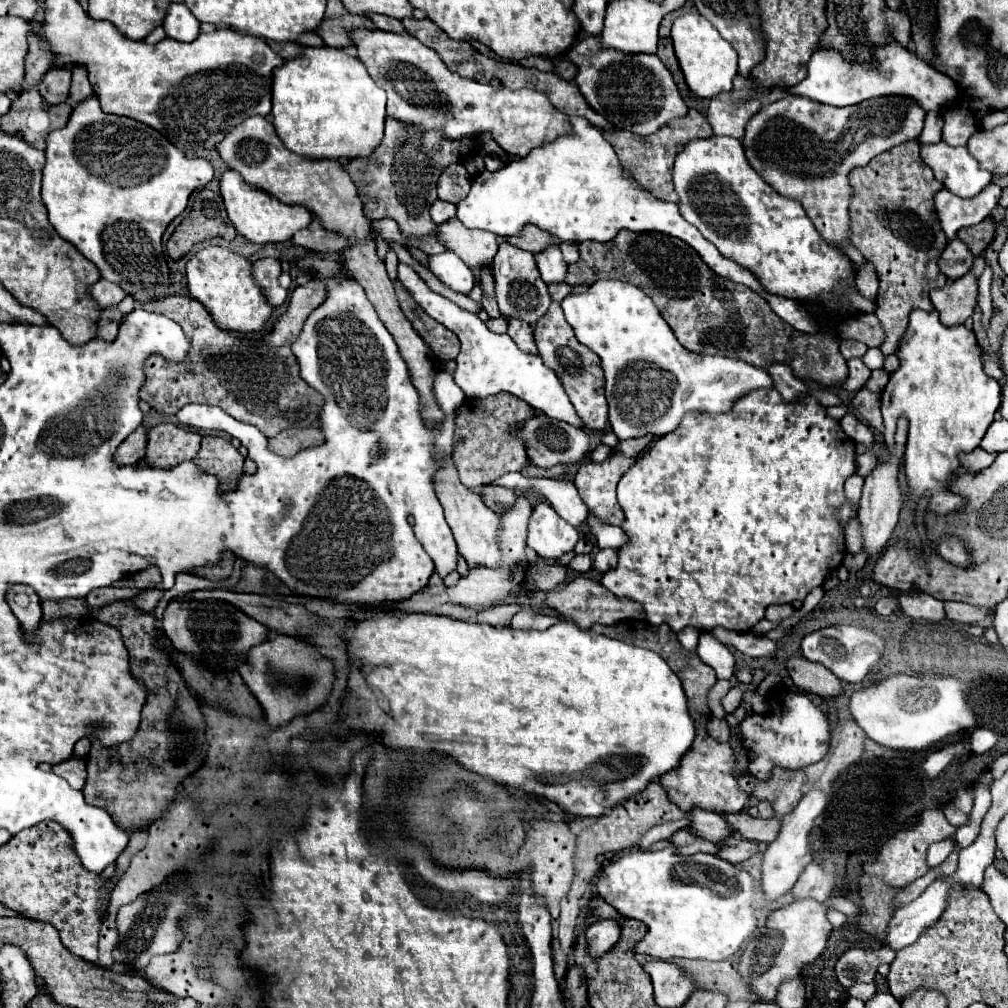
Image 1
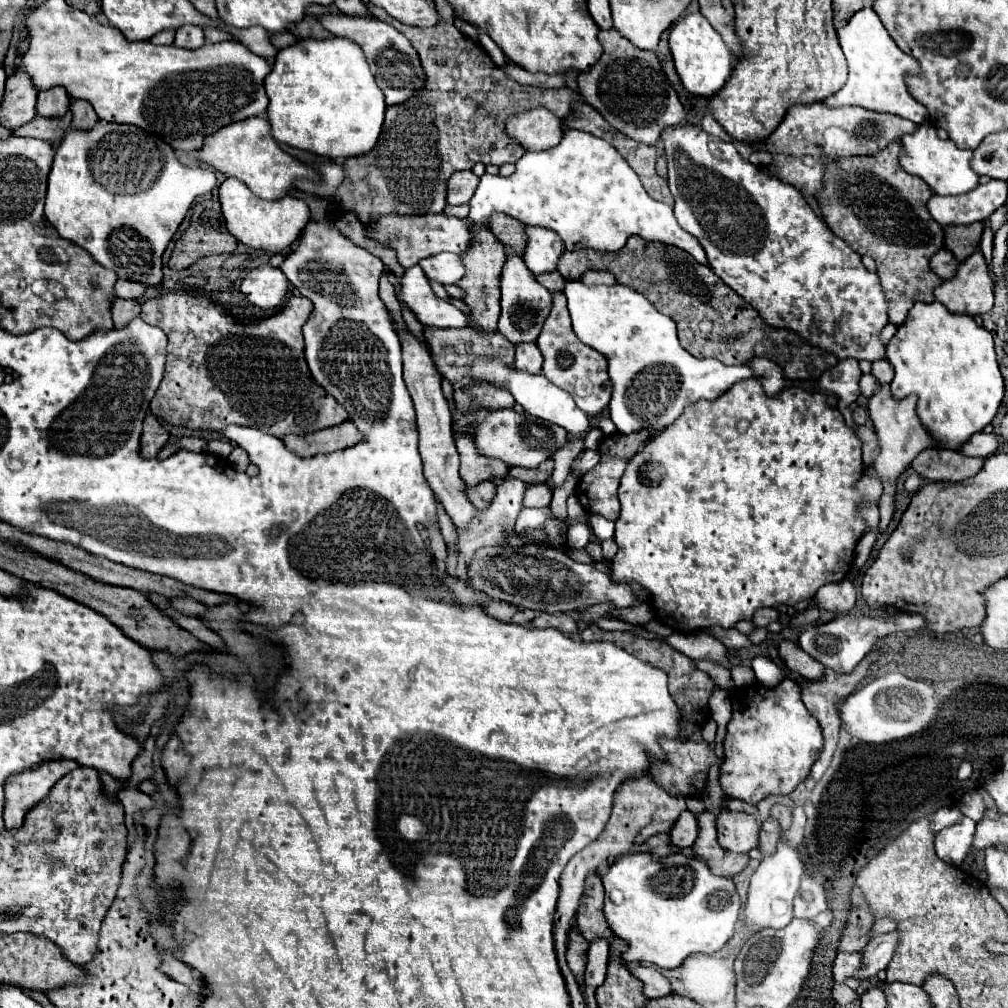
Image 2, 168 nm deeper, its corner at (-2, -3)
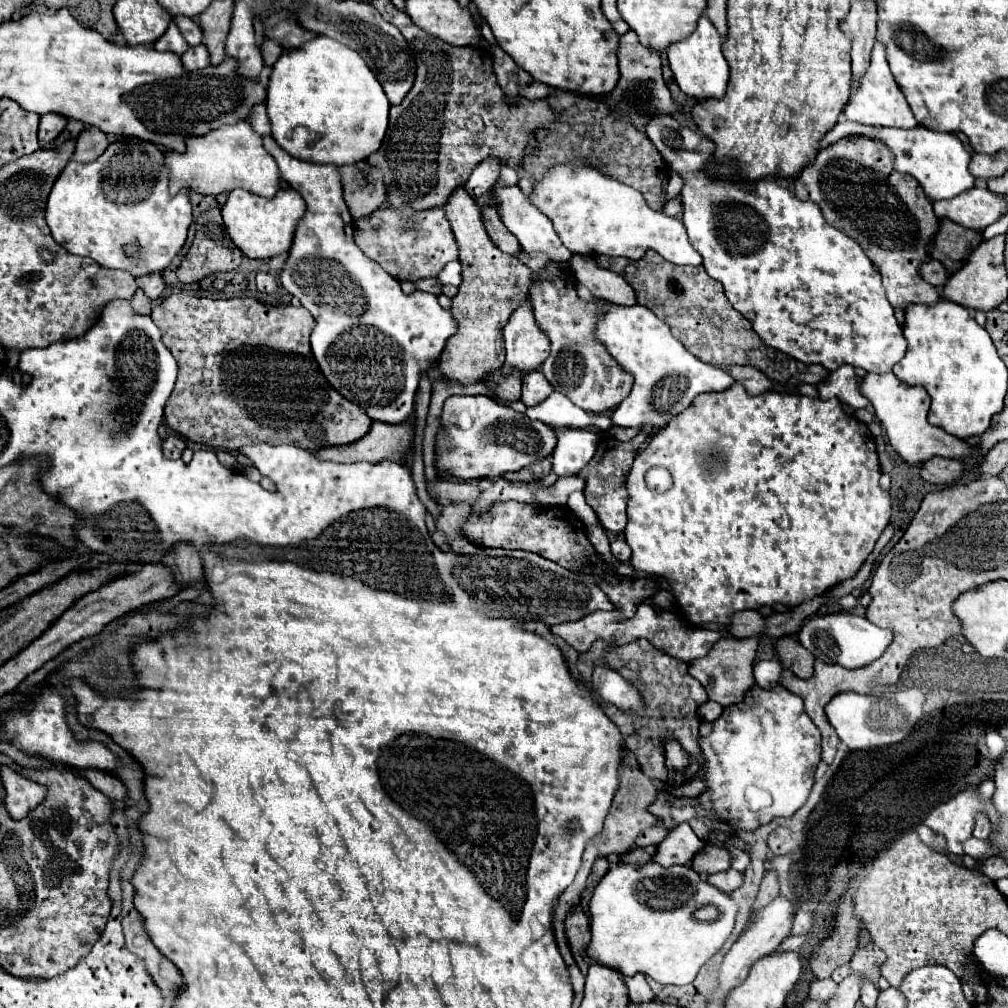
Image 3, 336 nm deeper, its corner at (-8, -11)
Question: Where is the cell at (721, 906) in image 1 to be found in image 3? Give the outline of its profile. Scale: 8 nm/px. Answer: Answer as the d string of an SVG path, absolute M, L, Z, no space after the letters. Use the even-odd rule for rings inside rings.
M652 861L644 867L634 867L618 863L604 875L590 899L592 941L586 953L602 965L612 965L626 977L644 973L658 983L688 985L696 977L698 967L722 949L734 929L736 913L738 903L728 893L702 881L702 877L688 865L662 867Z

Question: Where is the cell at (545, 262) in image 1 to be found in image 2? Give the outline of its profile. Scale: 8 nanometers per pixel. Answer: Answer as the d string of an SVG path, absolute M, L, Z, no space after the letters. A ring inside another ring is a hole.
M524 225L526 229L526 251L524 263L532 273L550 273L556 271L556 263L560 255L566 251L558 233L546 227Z

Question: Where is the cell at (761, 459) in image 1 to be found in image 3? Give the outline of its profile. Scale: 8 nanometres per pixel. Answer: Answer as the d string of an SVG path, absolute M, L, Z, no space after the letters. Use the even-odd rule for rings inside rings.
M742 383L732 385L728 393L702 393L692 401L692 405L672 421L672 425L664 427L650 443L648 447L636 455L632 471L626 481L628 489L628 525L624 529L624 539L632 549L630 565L634 571L642 571L648 575L658 575L664 577L670 585L670 591L678 599L680 611L684 619L694 625L708 625L708 623L720 623L728 625L734 617L734 613L740 613L744 609L760 609L764 605L786 605L786 607L796 607L806 599L824 595L828 589L834 585L852 579L866 557L872 553L874 543L878 541L880 533L890 521L890 495L880 489L878 479L880 479L880 463L876 457L876 445L874 437L868 431L864 423L858 419L852 419L848 413L844 413L842 403L836 399L812 399L812 397L800 397L800 395L784 395L776 391L762 393L758 397L752 397L744 391ZM654 467L666 467L672 473L674 485L666 493L654 493L646 487L644 483L644 473Z

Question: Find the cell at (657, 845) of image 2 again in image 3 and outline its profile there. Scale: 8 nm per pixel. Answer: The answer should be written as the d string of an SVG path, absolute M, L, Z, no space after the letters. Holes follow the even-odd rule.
M650 845L650 847L636 847L636 849L632 849L630 853L626 853L624 857L622 857L622 861L624 863L630 863L630 865L638 865L638 867L642 867L642 865L646 865L646 863L650 863L652 861L652 857L654 857L654 853L656 853L656 845Z

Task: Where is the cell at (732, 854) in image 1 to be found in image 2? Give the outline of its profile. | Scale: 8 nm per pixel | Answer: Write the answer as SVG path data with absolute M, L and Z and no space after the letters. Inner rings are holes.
M710 811L700 813L698 817L698 839L694 843L694 855L702 861L706 861L706 865L710 867L710 871L714 875L722 875L722 877L734 877L736 873L740 873L750 857L746 853L730 853L724 851L718 841L716 841L716 815Z

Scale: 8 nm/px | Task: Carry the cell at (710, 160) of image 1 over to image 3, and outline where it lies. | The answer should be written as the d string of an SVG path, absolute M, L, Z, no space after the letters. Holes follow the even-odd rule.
M674 117L652 121L646 133L670 171L678 173L684 181L680 191L684 209L682 223L692 247L704 259L704 269L724 285L728 301L754 325L754 331L766 345L802 363L818 363L828 371L844 363L870 373L892 371L894 363L904 357L906 341L894 317L894 309L888 303L880 273L856 241L828 225L816 203L800 201L774 179L760 179L752 185L712 179L706 173L706 165L714 159L716 145L708 137L682 127Z

